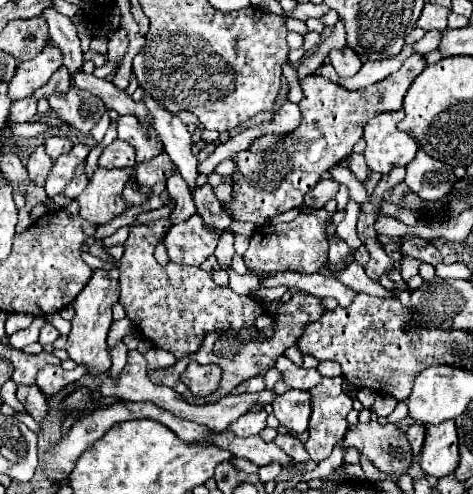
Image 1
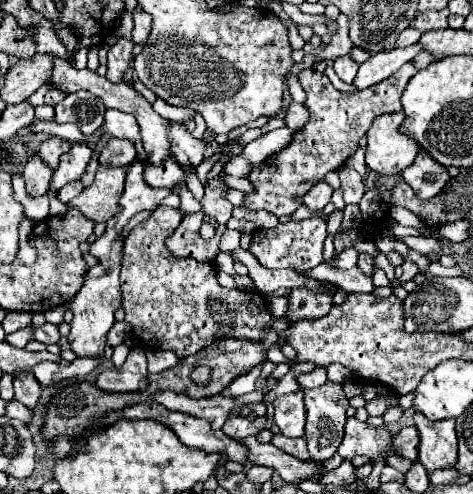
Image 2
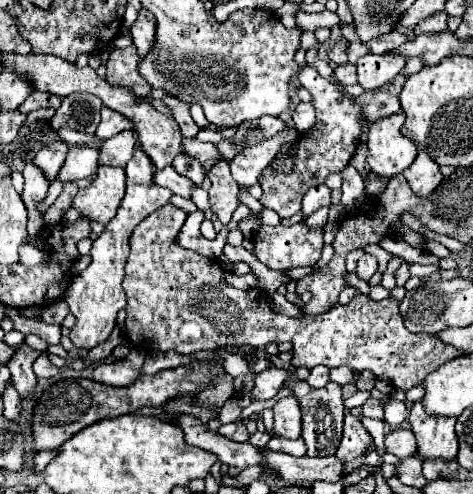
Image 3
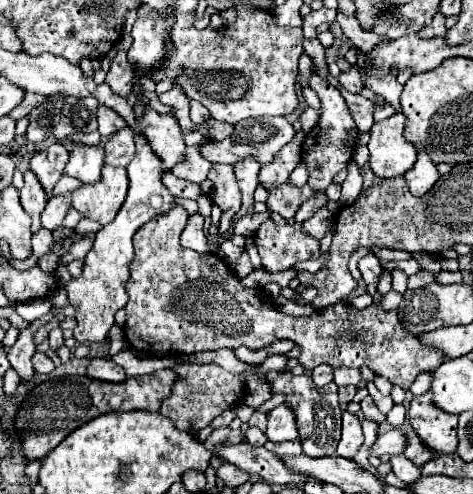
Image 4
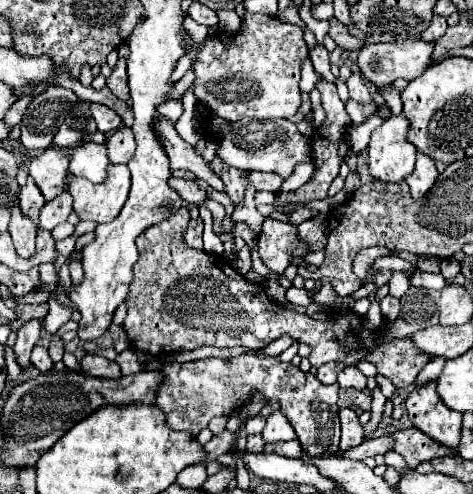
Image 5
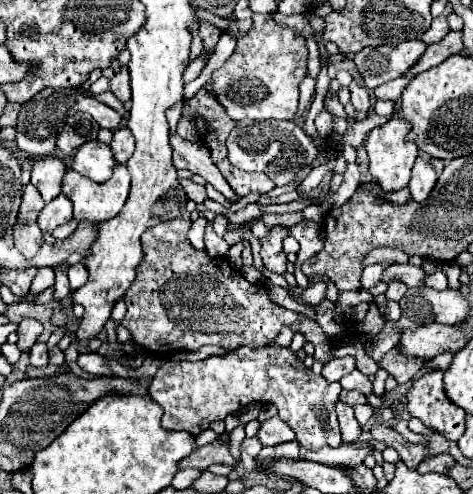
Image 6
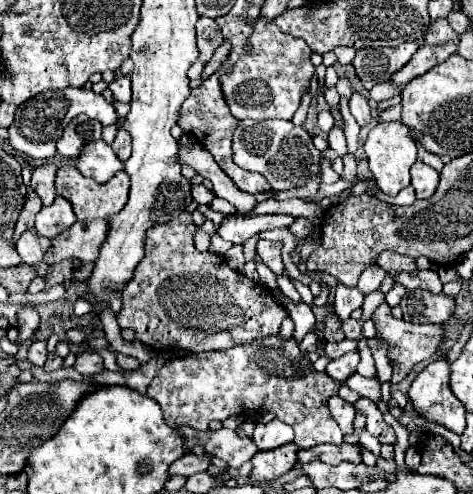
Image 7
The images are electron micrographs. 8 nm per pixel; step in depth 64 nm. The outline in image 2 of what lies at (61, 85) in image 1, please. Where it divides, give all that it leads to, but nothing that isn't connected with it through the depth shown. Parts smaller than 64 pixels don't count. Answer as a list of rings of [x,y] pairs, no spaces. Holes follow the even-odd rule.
[[[44,84],[42,88],[38,88],[38,90],[28,98],[28,102],[30,102],[32,106],[56,104],[56,102],[60,102],[64,96],[66,96],[66,92],[62,92],[62,90],[56,88],[54,84]]]

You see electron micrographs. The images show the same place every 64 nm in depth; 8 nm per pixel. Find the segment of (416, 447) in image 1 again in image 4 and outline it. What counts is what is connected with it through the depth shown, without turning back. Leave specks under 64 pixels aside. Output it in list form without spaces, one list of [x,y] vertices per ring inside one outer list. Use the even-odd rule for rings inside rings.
[[[392,428],[384,434],[380,434],[380,438],[376,440],[374,448],[370,450],[370,454],[382,456],[382,454],[404,454],[408,446],[408,438],[400,428]]]

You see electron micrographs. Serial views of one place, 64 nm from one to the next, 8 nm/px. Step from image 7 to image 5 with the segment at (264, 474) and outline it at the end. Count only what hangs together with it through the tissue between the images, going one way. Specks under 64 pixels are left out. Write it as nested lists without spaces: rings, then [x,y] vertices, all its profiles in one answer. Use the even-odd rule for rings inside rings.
[[[298,440],[292,442],[276,442],[276,444],[266,444],[264,452],[276,452],[278,456],[288,456],[288,458],[300,458],[302,456],[302,446]]]

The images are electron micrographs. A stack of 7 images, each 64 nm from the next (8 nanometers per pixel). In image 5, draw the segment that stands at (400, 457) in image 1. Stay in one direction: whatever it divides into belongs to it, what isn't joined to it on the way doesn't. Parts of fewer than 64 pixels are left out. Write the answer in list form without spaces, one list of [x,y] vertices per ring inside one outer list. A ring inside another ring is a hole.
[[[350,408],[340,410],[340,422],[342,422],[342,438],[340,438],[340,452],[346,452],[354,448],[356,444],[364,442],[364,430],[358,422],[358,414]]]

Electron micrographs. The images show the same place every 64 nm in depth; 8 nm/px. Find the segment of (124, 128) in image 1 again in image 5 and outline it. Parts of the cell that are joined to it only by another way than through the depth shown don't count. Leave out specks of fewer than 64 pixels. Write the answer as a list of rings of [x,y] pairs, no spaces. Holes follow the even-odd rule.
[[[92,104],[92,116],[102,134],[112,134],[122,126],[122,118],[114,110],[110,110],[102,104]]]

